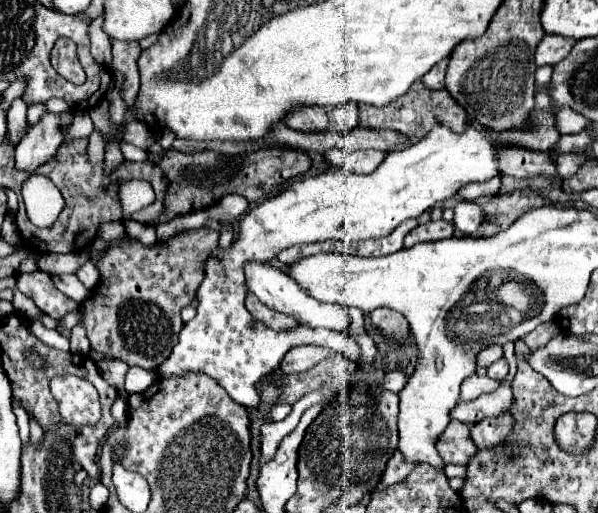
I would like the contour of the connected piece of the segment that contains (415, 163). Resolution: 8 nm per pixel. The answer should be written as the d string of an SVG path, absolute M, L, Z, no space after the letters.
M549 84L537 88L535 106L533 106L527 122L529 124L519 128L519 130L503 130L503 132L481 130L481 128L469 126L463 134L455 134L447 126L437 126L425 138L421 138L417 144L413 144L401 152L387 154L385 160L379 164L379 168L371 174L341 174L341 172L329 170L325 174L295 182L285 192L281 192L281 194L265 200L257 208L249 210L241 220L241 232L239 232L237 240L233 240L231 248L227 248L227 250L215 248L209 254L209 258L205 262L205 280L201 282L201 286L197 290L197 298L199 298L197 316L183 326L177 346L173 348L169 358L159 366L159 374L171 376L171 374L185 374L189 370L205 372L211 378L215 378L235 402L239 402L247 408L257 408L259 396L257 396L255 384L259 382L261 376L271 374L279 366L279 362L283 360L287 350L291 350L291 346L315 344L315 346L325 346L325 348L331 348L337 352L345 350L345 344L347 344L345 334L329 332L323 328L313 330L307 326L295 326L291 330L277 330L275 332L275 330L263 326L259 320L255 320L245 310L247 286L245 286L245 276L243 276L243 264L247 260L267 262L267 260L275 258L279 250L293 246L293 244L303 244L303 242L323 242L323 240L351 242L351 240L383 238L383 236L391 234L393 228L397 228L403 220L417 218L419 214L433 208L435 204L455 196L461 186L465 186L469 182L485 182L485 180L499 176L501 172L499 172L497 152L501 148L511 146L511 148L523 148L523 150L531 150L531 152L551 154L555 144L559 142L561 134L557 130L557 108L555 108L553 98L549 94Z

